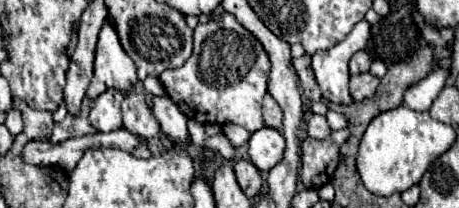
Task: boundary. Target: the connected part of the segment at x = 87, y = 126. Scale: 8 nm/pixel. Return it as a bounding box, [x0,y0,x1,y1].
[51,97,97,143]

